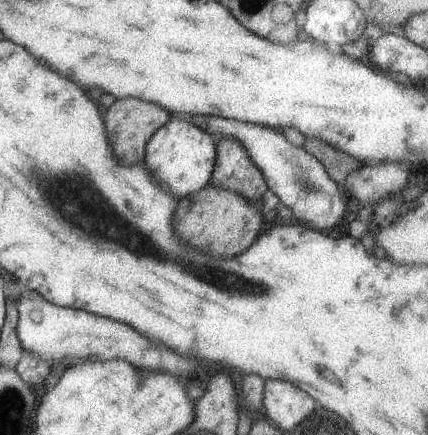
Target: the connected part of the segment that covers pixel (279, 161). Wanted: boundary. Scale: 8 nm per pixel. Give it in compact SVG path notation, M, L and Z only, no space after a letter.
M180 113L170 114L170 118L172 116L188 121L216 138L228 137L240 143L245 154L251 158L264 177L268 190L277 196L280 205L284 204L290 209L295 221L305 222L308 228L315 231L329 232L331 229L340 228L340 222L347 215L346 193L326 174L316 157L308 154L304 147L295 146L286 140L282 130L222 117Z

